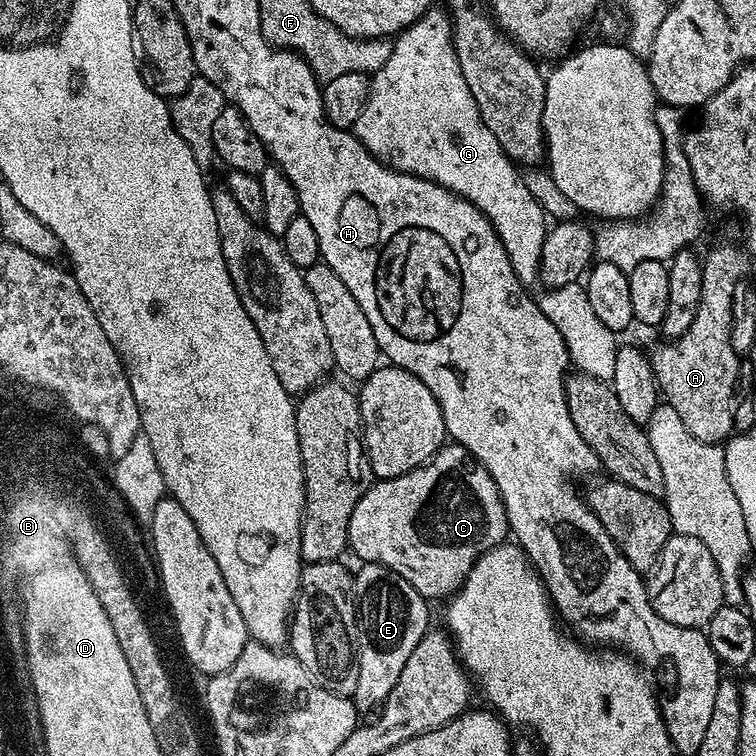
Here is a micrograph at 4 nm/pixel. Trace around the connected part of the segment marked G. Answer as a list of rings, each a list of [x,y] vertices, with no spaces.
[[[429,10],[421,20],[415,20],[409,28],[405,28],[403,32],[399,33],[392,40],[390,58],[386,58],[386,66],[382,66],[382,70],[371,73],[366,106],[362,110],[362,114],[358,114],[358,122],[356,123],[354,134],[360,139],[362,146],[366,146],[366,150],[374,159],[382,161],[389,168],[394,168],[397,172],[409,172],[411,176],[420,176],[424,180],[432,180],[436,184],[441,184],[444,188],[450,189],[454,194],[469,200],[494,226],[494,230],[504,244],[506,254],[514,266],[514,274],[519,278],[521,284],[532,286],[533,283],[535,285],[540,274],[542,242],[549,230],[549,225],[547,223],[544,224],[544,208],[536,201],[535,194],[528,189],[527,182],[516,173],[519,172],[517,165],[512,163],[512,159],[502,150],[502,146],[498,146],[498,138],[494,138],[494,134],[490,134],[490,129],[482,122],[482,114],[474,102],[474,94],[470,94],[470,86],[466,86],[466,78],[462,78],[462,66],[458,66],[458,56],[452,45],[452,21],[447,11],[436,11]]]

